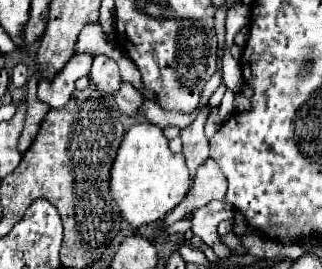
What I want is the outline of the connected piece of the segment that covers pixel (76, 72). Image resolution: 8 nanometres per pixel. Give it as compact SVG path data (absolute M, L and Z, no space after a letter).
M77 55L53 79L41 79L37 89L39 101L49 109L61 109L67 105L71 93L75 91L75 81L83 75L89 75L91 61L93 57L89 55Z

